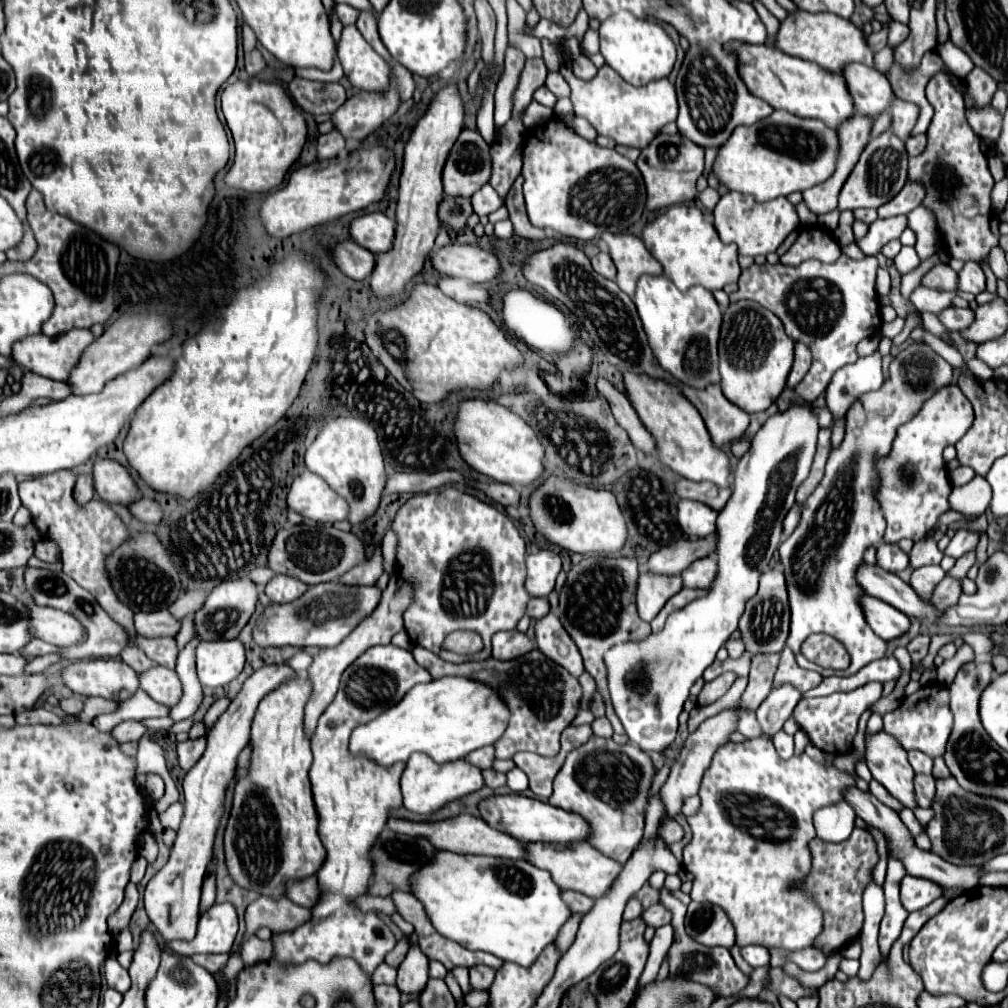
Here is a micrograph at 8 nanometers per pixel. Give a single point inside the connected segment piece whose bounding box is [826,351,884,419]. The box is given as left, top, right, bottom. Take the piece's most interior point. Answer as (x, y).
(865, 375)

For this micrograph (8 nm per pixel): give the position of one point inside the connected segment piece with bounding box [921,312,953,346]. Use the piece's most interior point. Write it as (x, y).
(931, 322)

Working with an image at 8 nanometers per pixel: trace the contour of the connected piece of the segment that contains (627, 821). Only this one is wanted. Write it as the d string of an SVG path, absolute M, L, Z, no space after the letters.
M592 735L588 743L568 753L548 803L584 817L590 829L588 843L614 861L626 863L644 835L644 813L654 775L656 767L650 755L638 745L616 745L612 739Z

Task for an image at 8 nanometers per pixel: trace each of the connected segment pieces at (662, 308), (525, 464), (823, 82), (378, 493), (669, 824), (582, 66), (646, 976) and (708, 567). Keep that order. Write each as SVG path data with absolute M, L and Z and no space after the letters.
M642 275L636 287L634 303L648 337L648 345L652 345L652 353L664 371L692 389L720 385L718 333L722 311L710 291L704 287L690 287L686 293L682 293L664 275Z
M466 399L460 401L454 419L454 435L458 443L460 457L478 473L492 477L498 483L508 483L512 487L530 485L542 475L544 449L530 429L528 423L520 421L516 413L506 409L496 401Z
M732 41L732 45L728 45L728 53L736 53L740 77L748 89L756 97L768 101L774 109L784 109L798 117L822 119L828 127L838 127L844 119L854 115L854 103L846 89L846 81L838 73L828 73L828 69L820 69L820 65L788 57L784 51L766 43L740 45L740 41Z
M338 417L328 421L306 451L306 467L320 475L336 493L340 493L340 497L346 499L350 507L350 525L358 525L376 513L386 485L386 473L378 435L370 423L356 417Z
M666 821L662 837L664 837L666 843L676 843L676 841L680 841L684 837L684 829L676 821Z
M580 55L576 61L574 61L574 75L584 79L584 81L590 81L594 75L598 73L598 67L584 55Z
M662 925L656 929L656 935L654 939L650 941L650 957L648 957L648 963L646 963L646 969L640 977L640 987L644 987L646 983L654 981L656 975L658 975L658 969L660 969L660 963L662 959L666 957L670 945L672 945L672 925Z
M704 557L694 561L684 573L684 587L694 587L694 589L708 589L712 581L716 579L716 559L714 557Z

